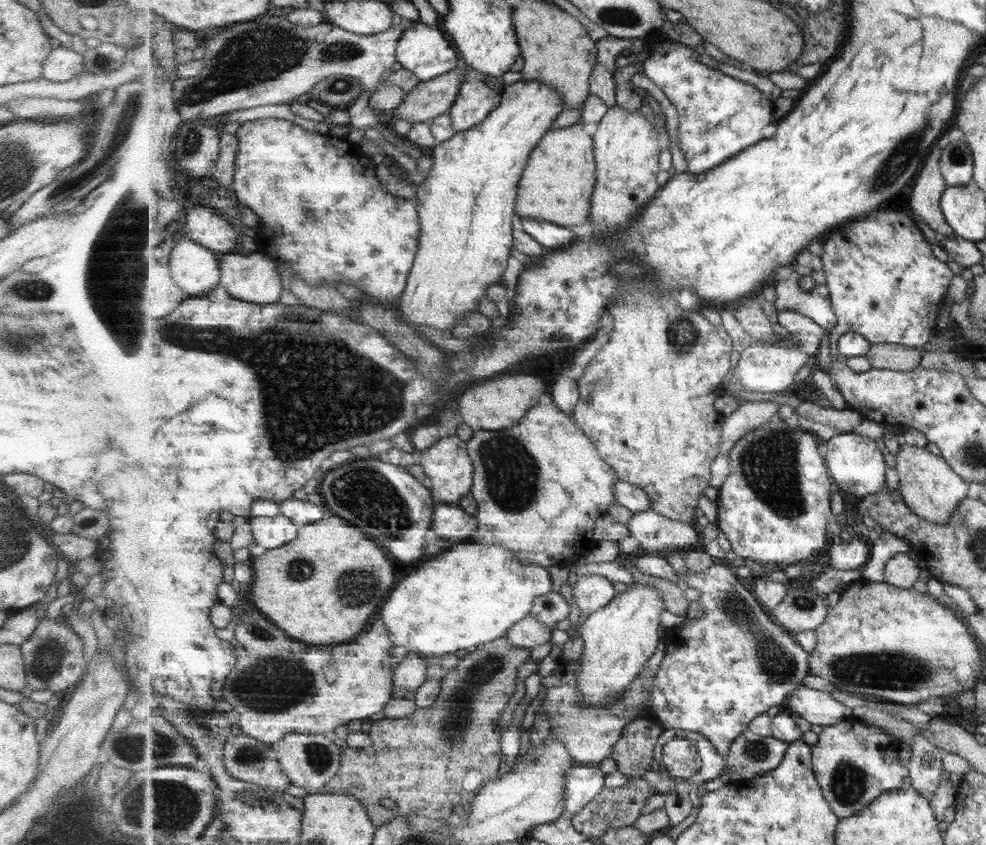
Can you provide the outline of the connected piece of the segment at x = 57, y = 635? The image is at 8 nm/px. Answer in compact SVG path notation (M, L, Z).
M39 621L32 633L20 645L20 653L24 662L26 692L49 690L49 692L65 692L73 688L82 678L85 671L81 639L65 624Z

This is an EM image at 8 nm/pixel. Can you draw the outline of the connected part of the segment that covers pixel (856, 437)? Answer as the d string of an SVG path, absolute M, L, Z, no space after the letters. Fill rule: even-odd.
M840 433L827 441L827 455L831 476L840 486L840 492L854 494L860 499L877 494L888 485L888 467L879 444L873 438L859 434Z

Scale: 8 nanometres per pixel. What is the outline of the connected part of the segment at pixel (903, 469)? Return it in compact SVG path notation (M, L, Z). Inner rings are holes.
M901 444L895 458L904 501L921 518L935 524L943 524L953 516L959 503L968 497L969 483L959 473L953 471L945 458L935 456L926 447Z

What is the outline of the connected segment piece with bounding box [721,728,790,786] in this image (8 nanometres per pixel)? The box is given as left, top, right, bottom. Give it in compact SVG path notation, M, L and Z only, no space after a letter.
M747 728L733 741L729 751L729 772L723 773L723 784L743 782L775 770L785 758L790 743L774 736L763 736Z

